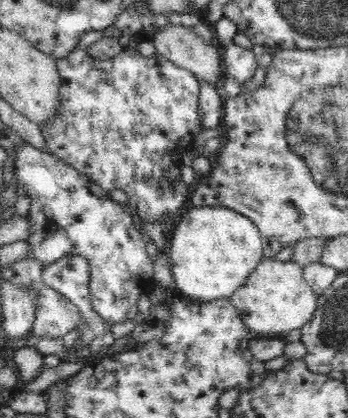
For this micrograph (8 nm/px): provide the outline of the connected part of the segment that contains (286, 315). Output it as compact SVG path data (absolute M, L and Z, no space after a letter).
M264 258L253 269L246 283L230 297L247 331L258 335L278 335L300 329L314 317L318 296L303 276L303 267L293 261L281 262Z

